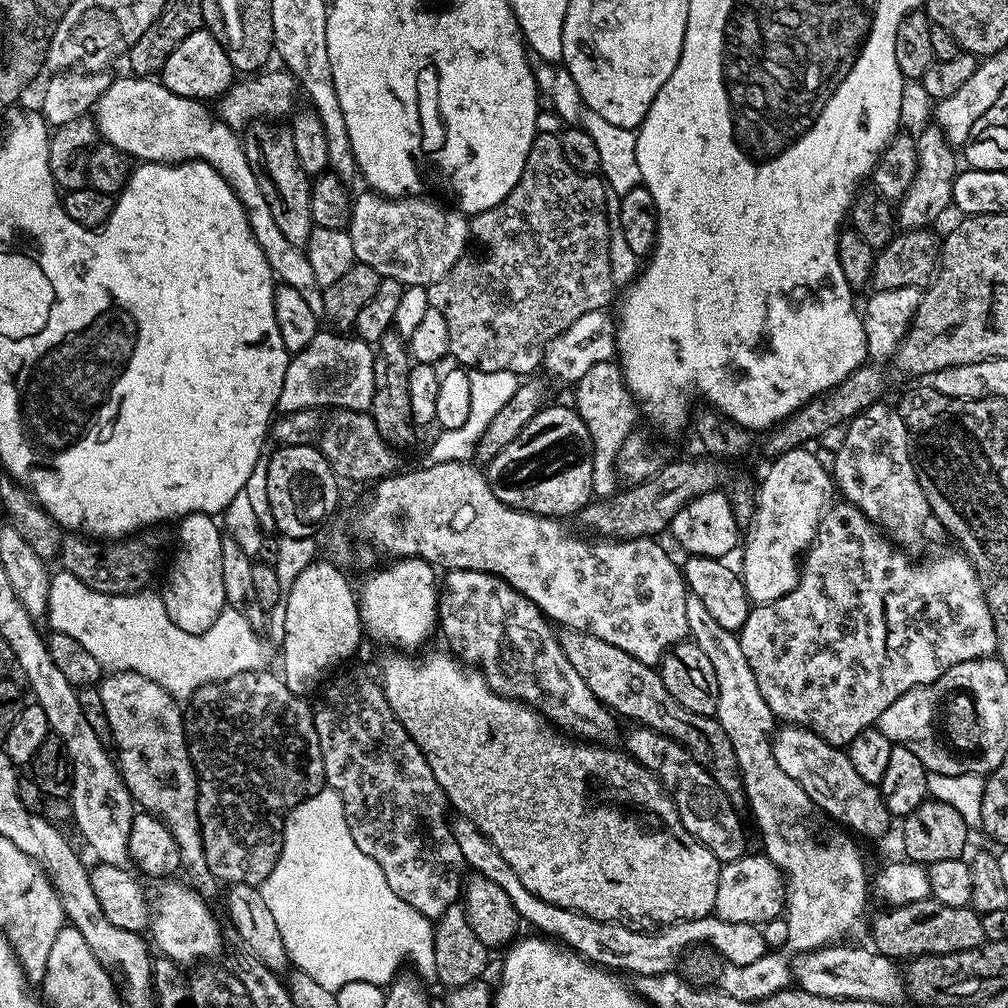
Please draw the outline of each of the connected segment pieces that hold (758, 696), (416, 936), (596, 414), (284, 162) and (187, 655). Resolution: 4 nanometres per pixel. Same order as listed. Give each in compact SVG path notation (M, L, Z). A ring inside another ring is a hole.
M689 595L686 602L686 618L691 639L706 650L706 658L714 662L714 674L718 674L715 718L730 740L747 807L752 807L760 836L764 839L763 855L786 874L787 947L799 954L835 945L863 918L868 896L870 900L870 872L868 876L864 869L864 856L851 840L853 837L843 831L834 833L825 844L816 841L812 833L813 802L806 790L778 766L778 758L774 758L772 737L778 721L770 706L766 706L758 682L754 682L754 670L750 670L750 662L746 662L746 654L742 654L739 635L718 626L718 622L710 618L706 606L702 606L694 595ZM824 927L828 929L820 936L820 928Z
M325 786L294 806L285 818L281 856L259 889L262 902L266 902L274 922L278 922L291 967L310 974L318 986L326 986L326 990L334 993L350 982L387 986L397 979L399 972L396 971L407 960L416 967L417 977L435 977L433 921L402 902L402 898L390 890L390 882L386 882L382 866L358 850L358 842L354 842L350 834L340 796L334 789Z
M612 360L598 362L598 366L590 366L590 370L576 381L574 391L574 407L582 422L586 422L586 430L590 430L592 439L592 491L600 498L614 496L618 491L616 459L622 450L622 442L626 442L628 435L638 428L637 402L632 397L632 391L626 386L619 363Z
M257 122L249 124L243 133L242 141L249 164L261 187L266 204L274 214L275 225L282 230L282 235L288 242L297 245L307 245L313 230L310 214L310 194L312 180L302 170L302 162L298 162L298 154L294 151L294 138L291 127L280 122Z
M63 570L53 571L51 578L46 617L46 624L49 624L47 627L51 631L74 638L74 642L78 642L82 650L87 650L91 656L98 658L101 669L108 672L142 674L158 682L158 686L162 686L171 696L176 697L177 701L188 702L199 687L208 683L228 680L244 672L259 672L267 665L264 663L268 660L268 652L260 641L261 633L253 629L237 610L225 606L208 632L186 634L186 630L178 630L178 626L170 622L170 614L166 614L164 597L159 591L106 594L102 590L86 586L82 578L74 578L74 574Z

